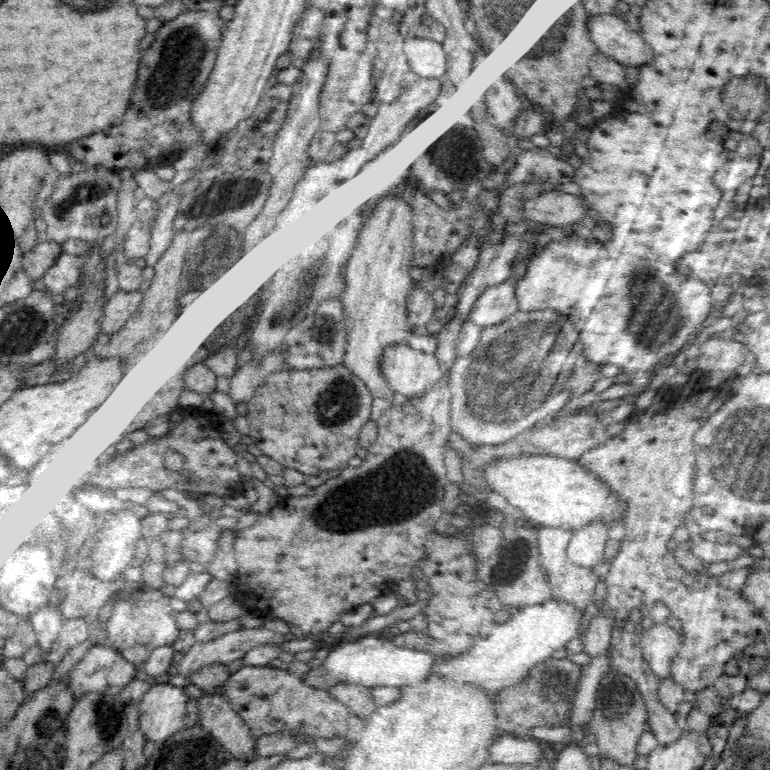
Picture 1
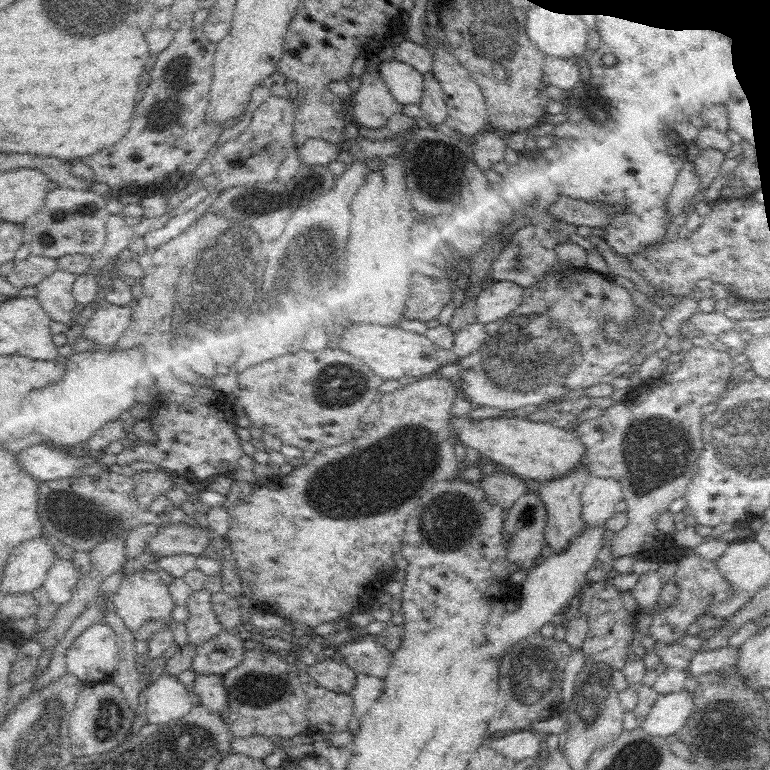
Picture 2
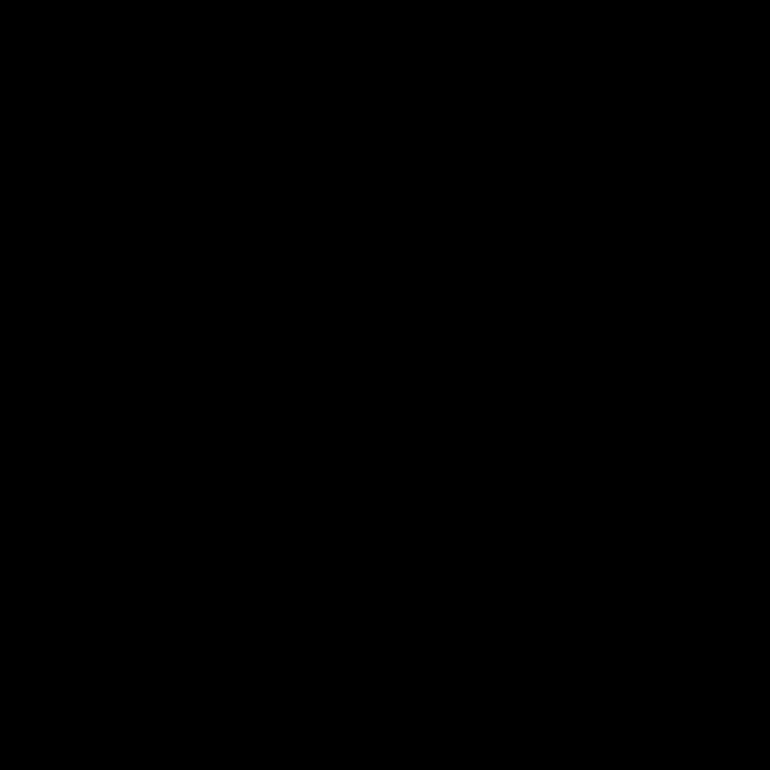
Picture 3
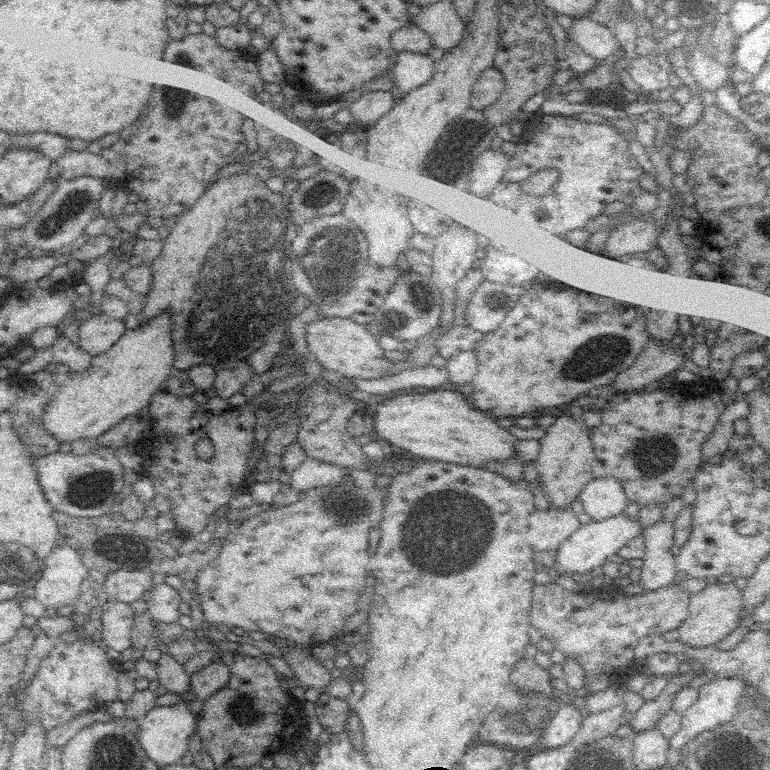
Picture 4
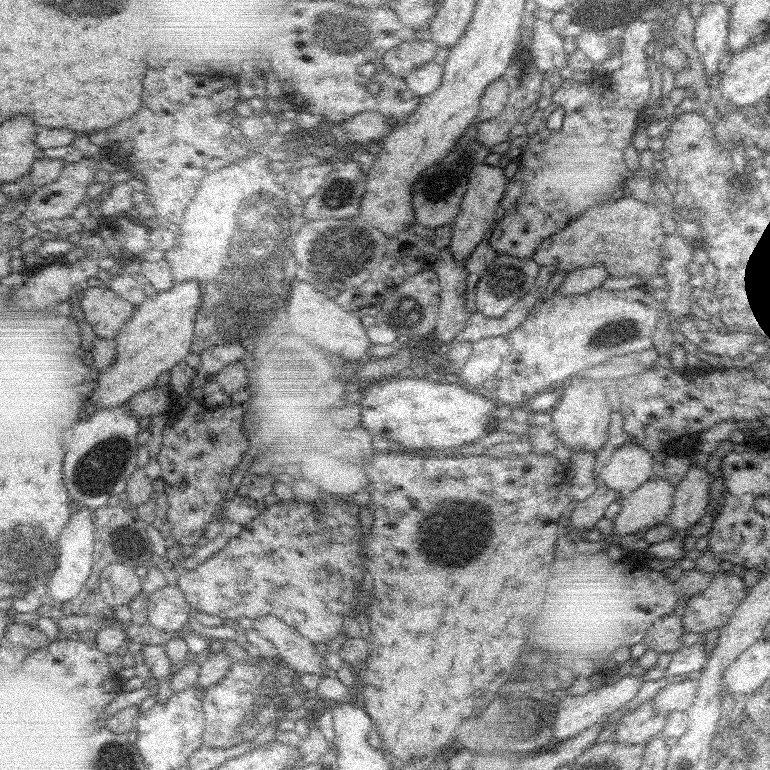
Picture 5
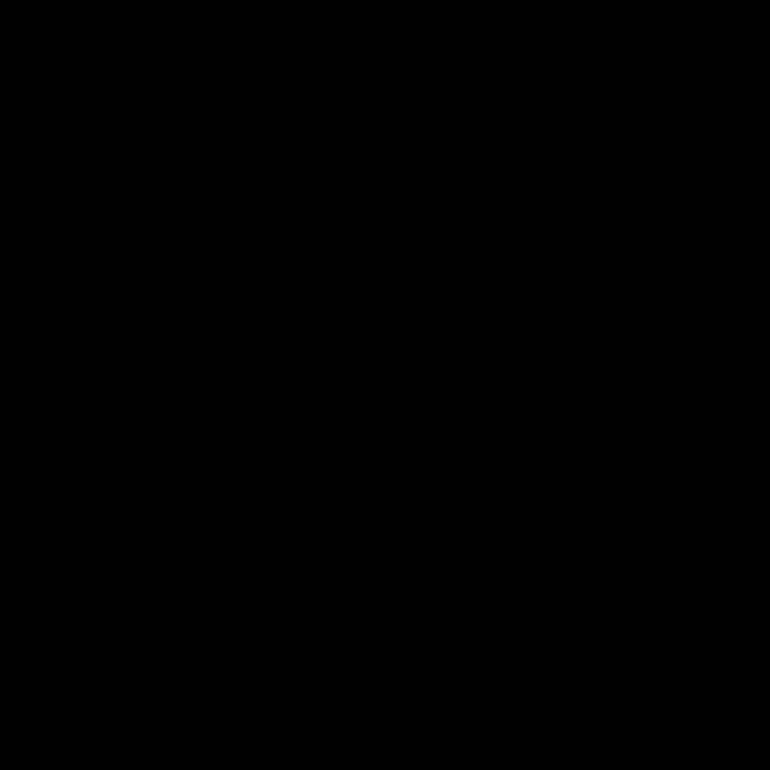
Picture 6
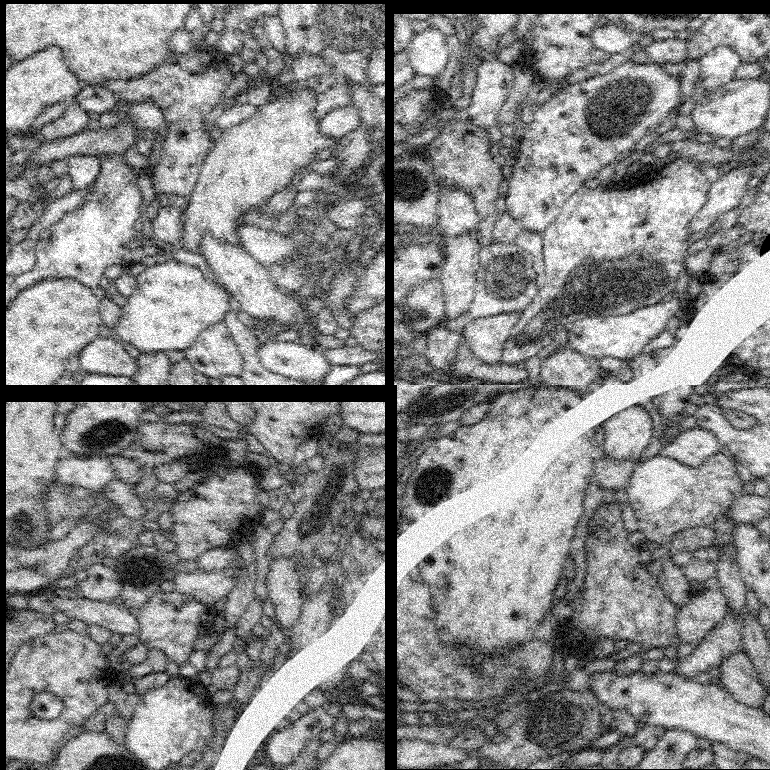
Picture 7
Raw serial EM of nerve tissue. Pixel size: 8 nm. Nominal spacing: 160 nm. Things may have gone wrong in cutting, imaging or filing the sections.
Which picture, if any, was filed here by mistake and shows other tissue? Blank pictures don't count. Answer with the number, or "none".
none

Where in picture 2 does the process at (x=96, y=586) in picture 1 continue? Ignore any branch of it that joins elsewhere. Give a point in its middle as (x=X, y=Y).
(x=125, y=678)

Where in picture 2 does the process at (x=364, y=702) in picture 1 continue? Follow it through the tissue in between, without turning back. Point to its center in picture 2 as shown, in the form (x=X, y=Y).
(x=332, y=675)

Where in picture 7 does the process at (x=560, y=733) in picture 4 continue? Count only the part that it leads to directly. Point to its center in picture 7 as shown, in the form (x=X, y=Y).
(x=728, y=639)

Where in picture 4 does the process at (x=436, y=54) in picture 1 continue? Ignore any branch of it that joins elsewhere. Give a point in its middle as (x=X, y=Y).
(x=411, y=71)

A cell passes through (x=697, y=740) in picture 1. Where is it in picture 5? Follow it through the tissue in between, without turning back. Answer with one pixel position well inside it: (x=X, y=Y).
(x=758, y=664)

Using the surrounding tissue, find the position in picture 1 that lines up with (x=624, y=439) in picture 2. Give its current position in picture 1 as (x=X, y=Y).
(x=617, y=460)

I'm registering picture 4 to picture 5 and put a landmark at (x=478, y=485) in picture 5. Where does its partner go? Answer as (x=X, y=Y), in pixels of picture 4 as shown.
(x=468, y=483)

